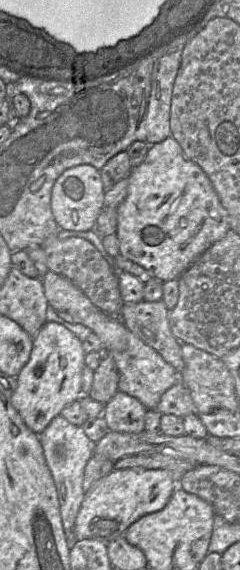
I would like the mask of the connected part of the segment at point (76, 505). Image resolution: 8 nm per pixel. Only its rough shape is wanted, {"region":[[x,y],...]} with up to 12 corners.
{"region":[[60,415],[38,438],[71,547],[96,443]]}

